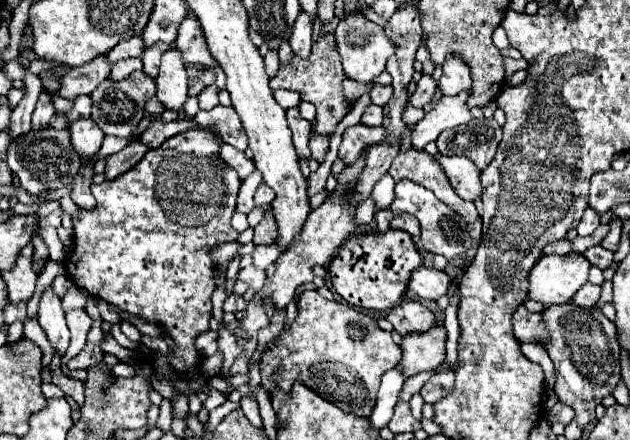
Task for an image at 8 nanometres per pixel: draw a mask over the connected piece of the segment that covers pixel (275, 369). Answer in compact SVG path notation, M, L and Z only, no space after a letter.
M315 290L303 292L297 300L297 318L291 326L283 328L283 332L273 340L273 346L261 356L259 368L261 368L261 386L271 394L273 388L279 388L283 392L289 392L293 388L293 382L301 382L313 392L317 392L321 398L333 402L341 410L355 414L355 416L371 416L375 408L377 388L383 372L389 368L395 368L401 360L401 348L393 342L391 334L381 330L377 322L363 314L361 310L337 302L327 300L319 296Z

